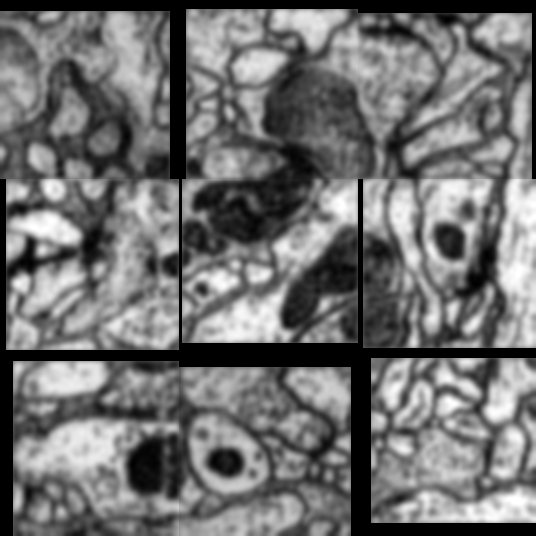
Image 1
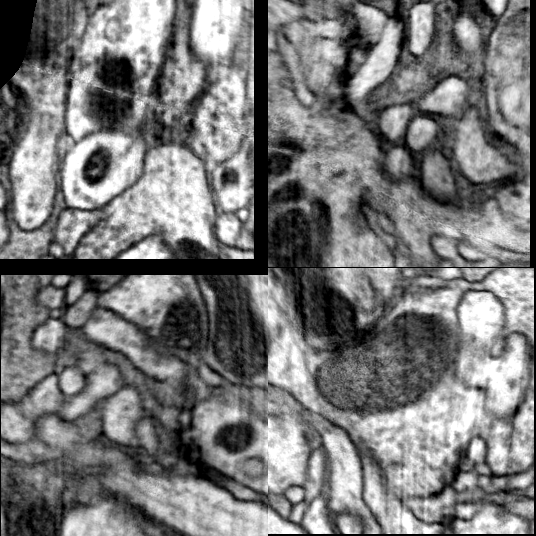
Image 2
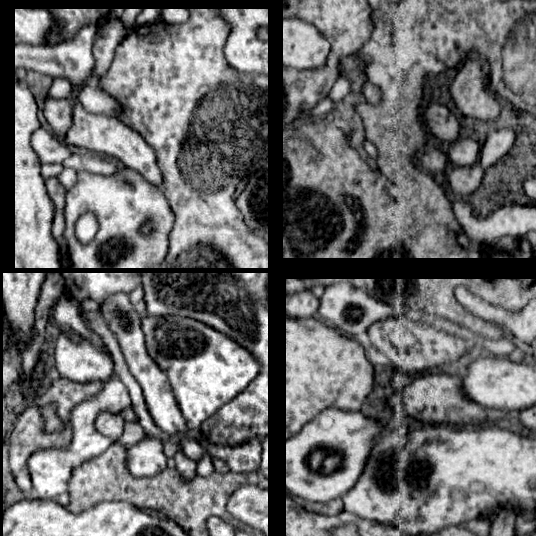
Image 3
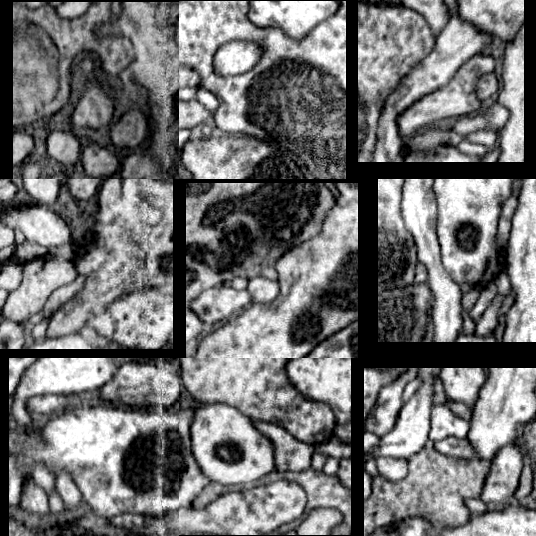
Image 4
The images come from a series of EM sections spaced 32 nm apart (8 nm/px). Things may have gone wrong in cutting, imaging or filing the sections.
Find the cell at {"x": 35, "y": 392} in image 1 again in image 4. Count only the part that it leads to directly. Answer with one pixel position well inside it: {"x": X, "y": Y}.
{"x": 85, "y": 367}

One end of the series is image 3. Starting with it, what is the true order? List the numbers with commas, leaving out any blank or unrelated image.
3, 2, 1, 4

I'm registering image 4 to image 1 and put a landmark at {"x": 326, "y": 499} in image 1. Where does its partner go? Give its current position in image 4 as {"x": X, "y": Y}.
{"x": 326, "y": 489}

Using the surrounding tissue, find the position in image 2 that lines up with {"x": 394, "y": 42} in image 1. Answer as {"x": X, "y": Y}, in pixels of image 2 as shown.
{"x": 445, "y": 467}

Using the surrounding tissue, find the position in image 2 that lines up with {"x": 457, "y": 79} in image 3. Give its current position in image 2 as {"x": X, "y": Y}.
{"x": 485, "y": 178}

